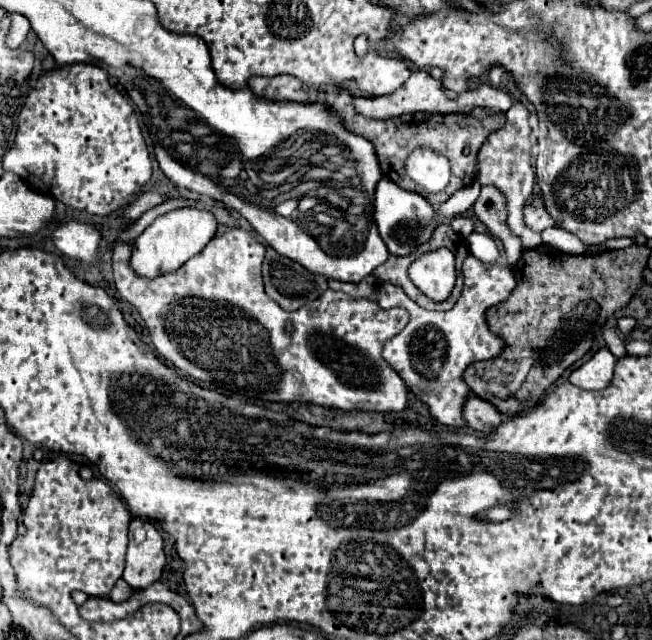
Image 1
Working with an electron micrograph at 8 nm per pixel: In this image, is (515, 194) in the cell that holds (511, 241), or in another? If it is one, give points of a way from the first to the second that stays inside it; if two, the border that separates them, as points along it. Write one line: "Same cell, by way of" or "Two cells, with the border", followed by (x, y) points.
Two cells, with the border (481, 186), (493, 185), (506, 196), (507, 224), (510, 231), (521, 239), (523, 250)

